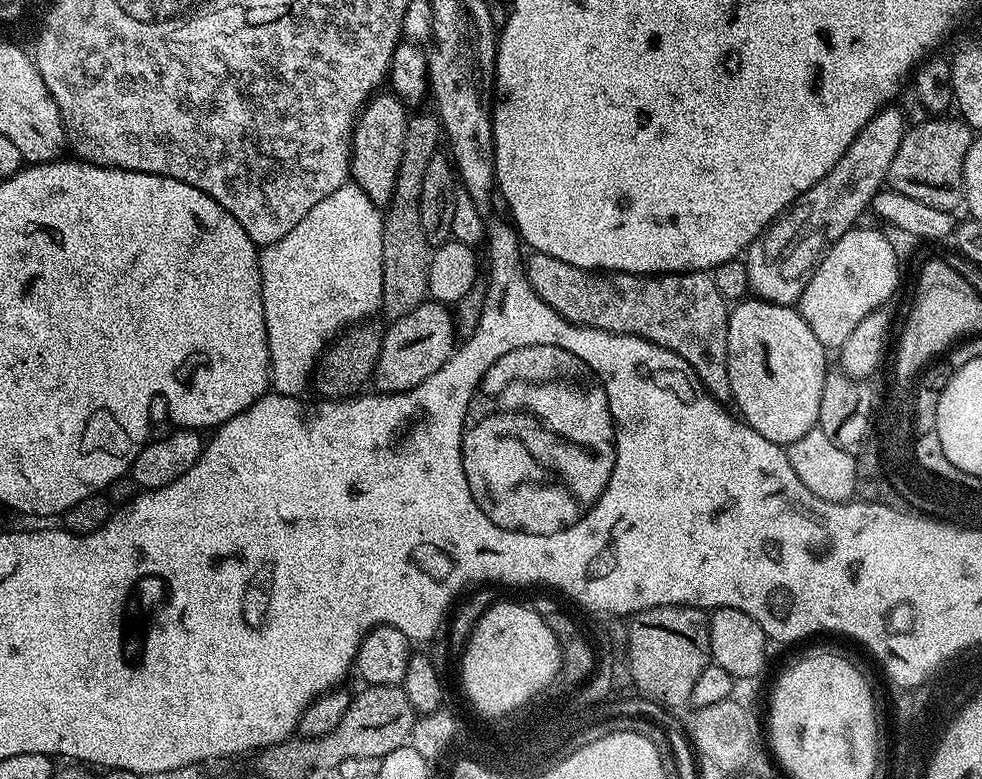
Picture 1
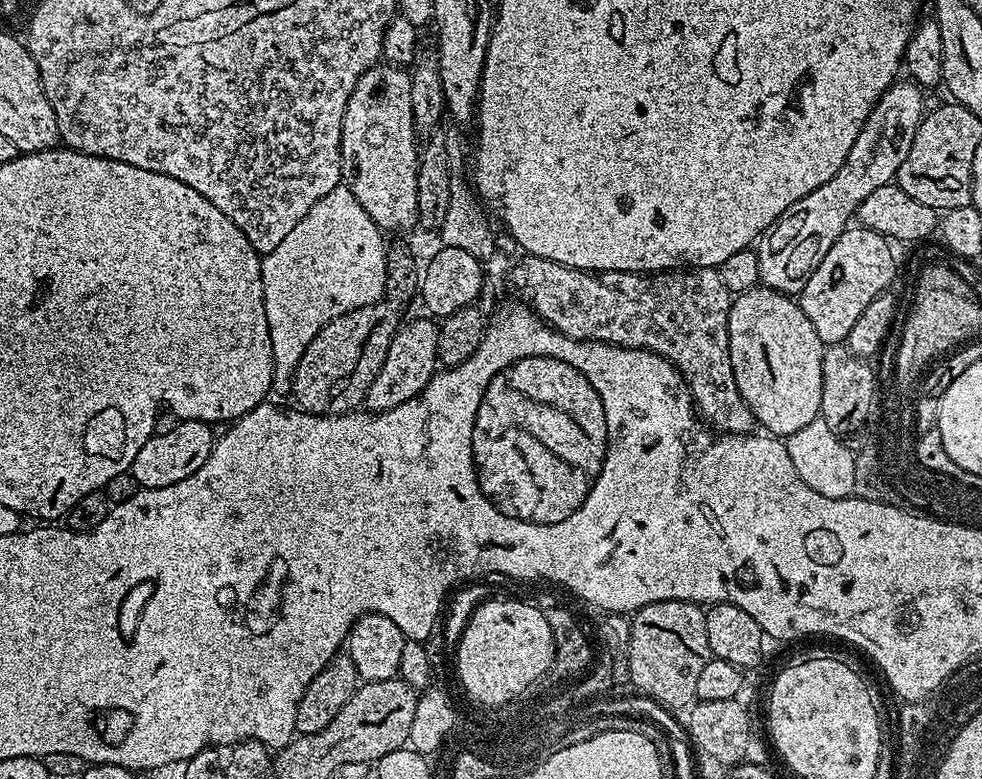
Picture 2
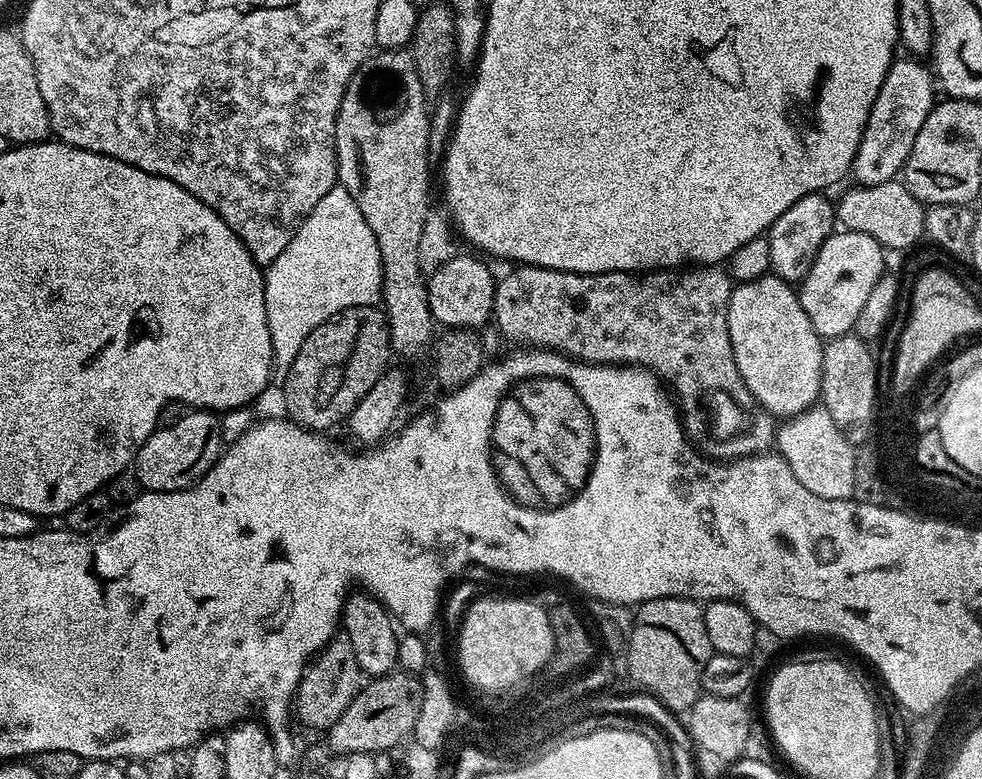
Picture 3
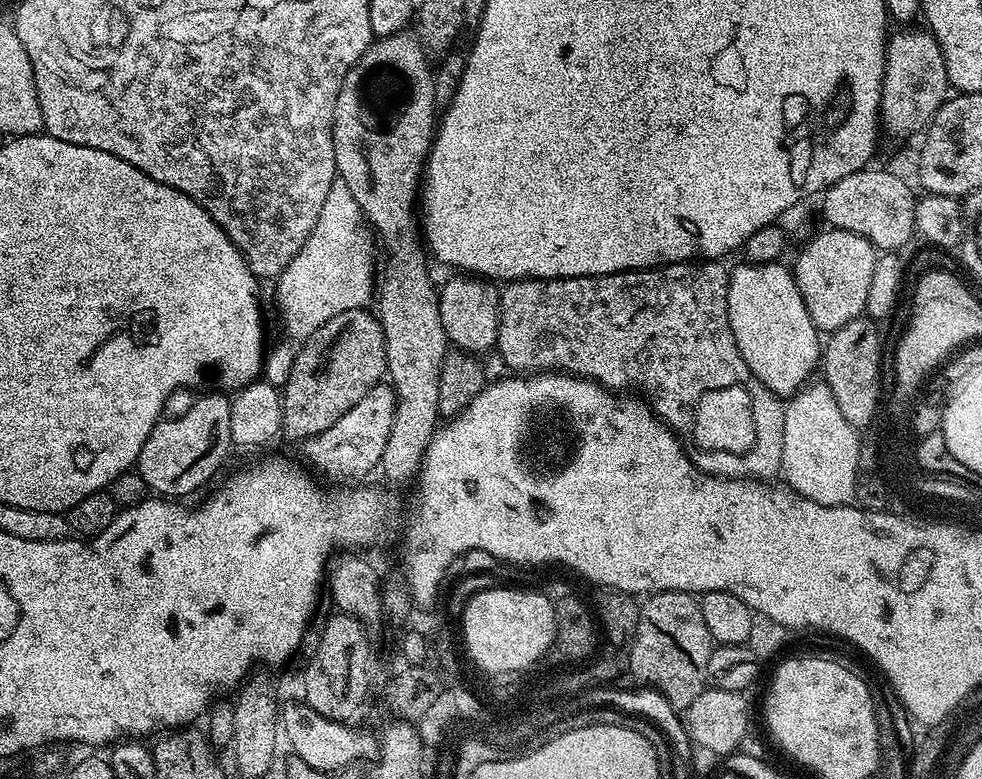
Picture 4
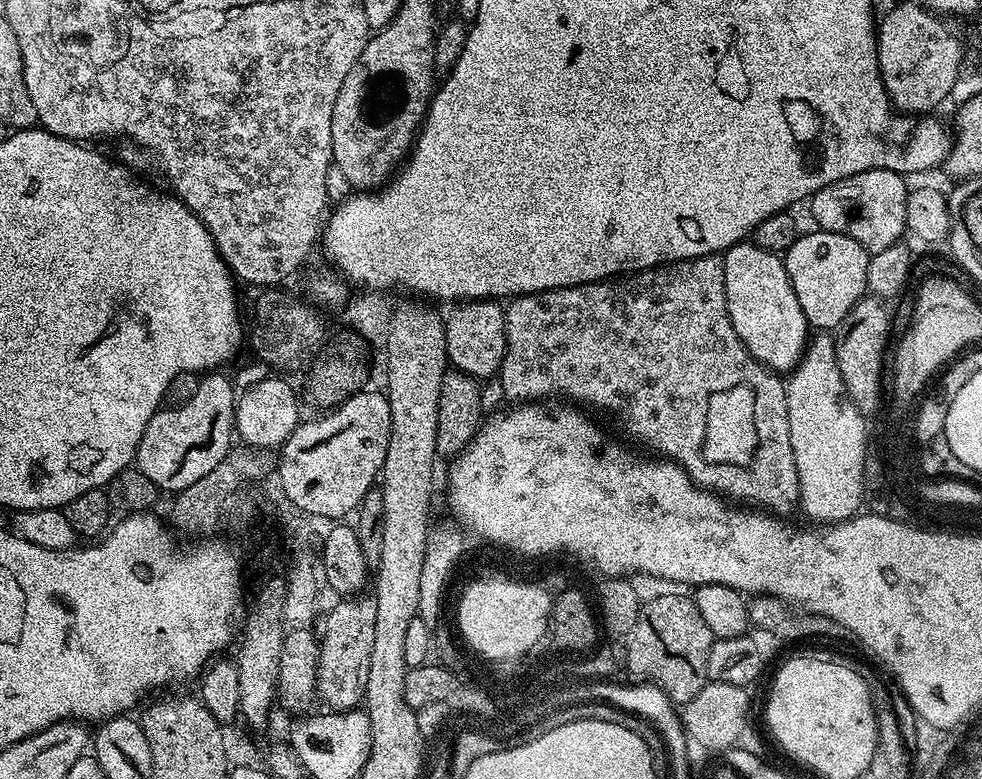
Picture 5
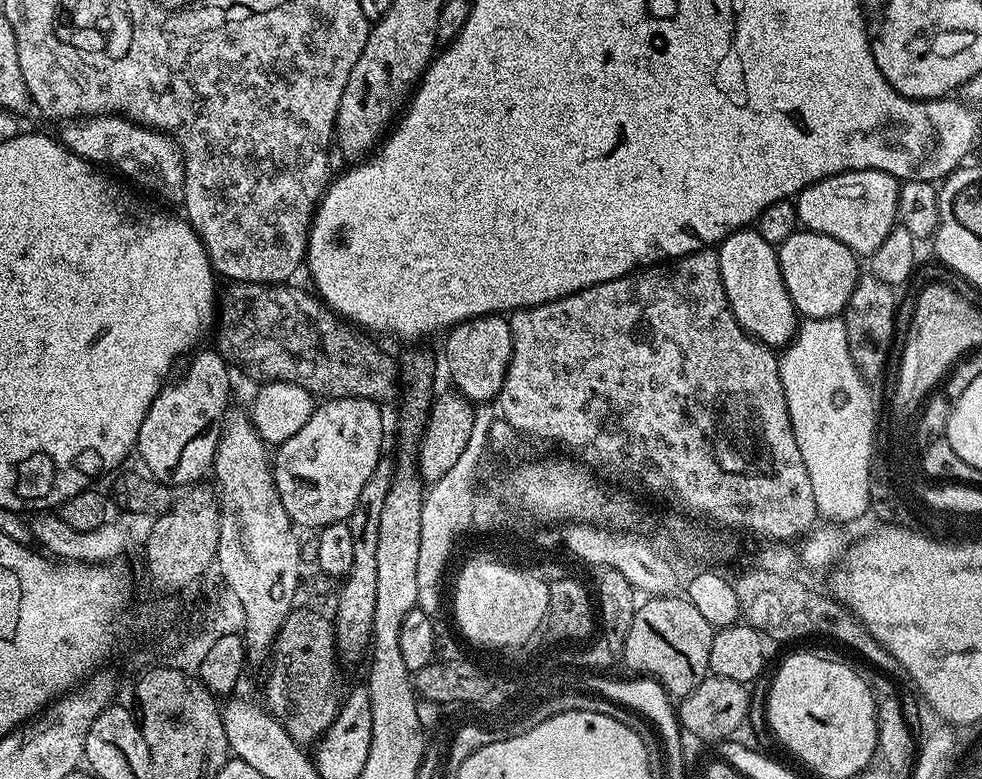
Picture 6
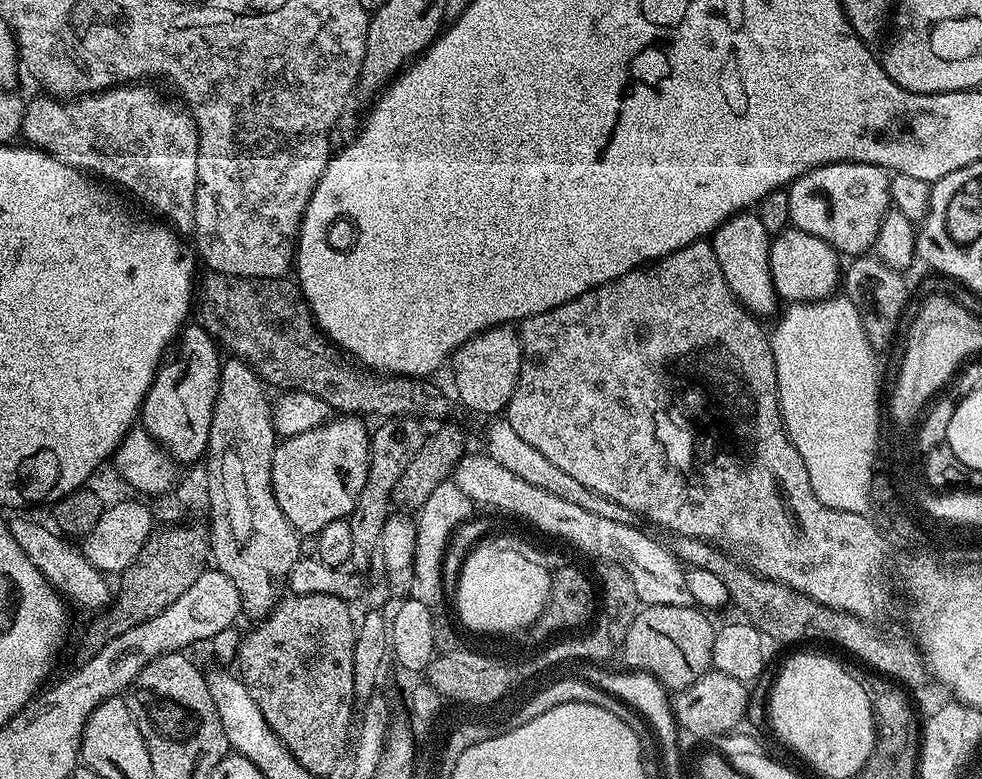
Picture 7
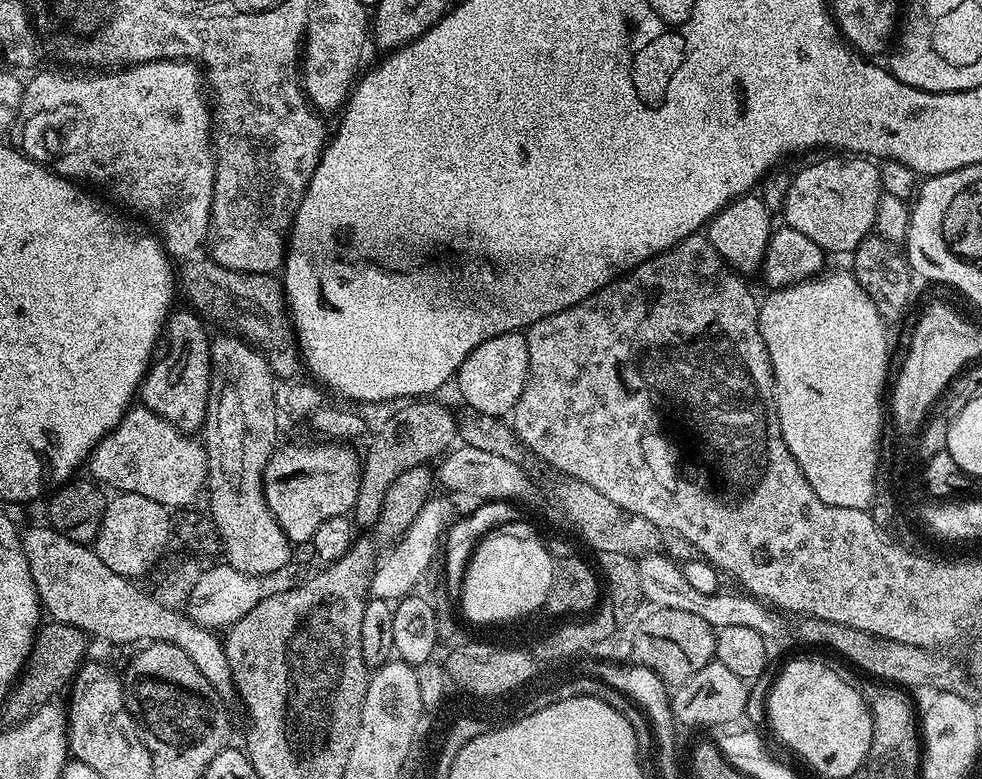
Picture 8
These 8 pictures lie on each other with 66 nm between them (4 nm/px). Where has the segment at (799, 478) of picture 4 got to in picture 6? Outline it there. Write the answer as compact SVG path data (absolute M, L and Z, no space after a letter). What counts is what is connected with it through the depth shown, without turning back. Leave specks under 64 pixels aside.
M805 319L783 352L779 362L786 406L794 438L798 442L798 450L802 450L802 462L806 462L806 474L810 474L810 490L814 490L817 513L825 521L835 522L841 526L856 522L856 512L863 518L867 517L869 514L864 511L864 500L868 500L866 439L872 433L872 418L878 410L866 407L864 388L869 381L861 377L859 370L856 369L856 363L852 360L843 319Z

